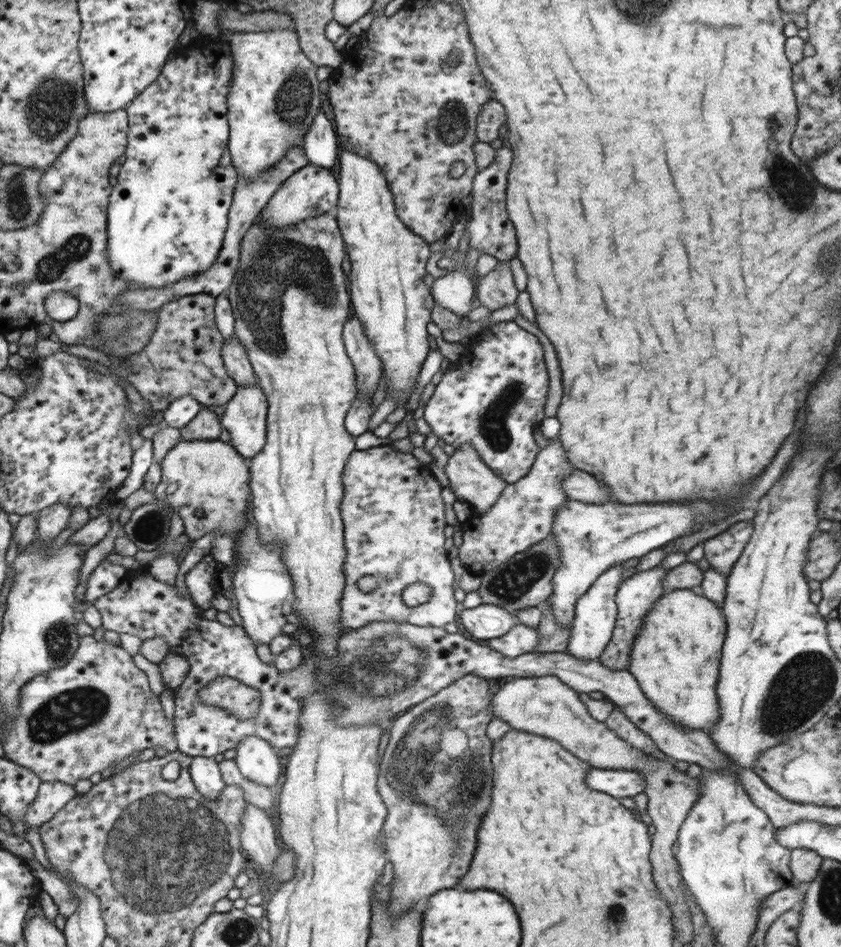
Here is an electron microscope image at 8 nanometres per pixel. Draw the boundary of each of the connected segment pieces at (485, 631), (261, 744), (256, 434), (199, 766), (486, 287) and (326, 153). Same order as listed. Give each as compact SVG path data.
M484 604L476 608L464 609L460 622L469 634L480 640L490 640L504 636L512 627L512 617L516 615L495 604Z
M245 736L235 749L236 757L233 759L240 772L248 780L274 789L282 770L277 749L255 736Z
M238 385L234 396L227 402L221 423L230 433L230 444L243 458L252 459L266 444L268 401L260 385Z
M193 757L189 764L189 771L196 788L210 800L217 799L226 786L222 780L219 763L214 761L214 757Z
M500 260L499 265L477 281L475 286L475 298L480 300L481 306L492 311L514 304L518 293L509 261Z
M323 110L314 115L314 120L304 135L303 149L312 164L329 169L338 164L340 143L337 132Z

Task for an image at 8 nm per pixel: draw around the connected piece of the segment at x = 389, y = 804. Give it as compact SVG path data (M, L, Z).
M469 674L410 707L392 723L394 726L388 726L390 744L382 756L377 789L387 808L382 832L386 856L394 869L389 900L393 917L412 909L418 900L428 898L438 890L452 888L470 866L476 850L476 830L490 806L493 741L487 737L487 726L492 719L492 697L488 678Z

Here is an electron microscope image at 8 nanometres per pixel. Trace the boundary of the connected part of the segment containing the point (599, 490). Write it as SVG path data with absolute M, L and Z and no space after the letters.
M577 469L562 481L562 490L569 499L587 504L604 504L612 499L607 486L602 486L602 482L588 472Z

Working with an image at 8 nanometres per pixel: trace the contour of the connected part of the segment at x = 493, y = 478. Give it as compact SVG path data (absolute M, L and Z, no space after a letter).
M470 444L450 456L445 472L457 501L470 505L477 515L486 514L508 486L482 462Z

